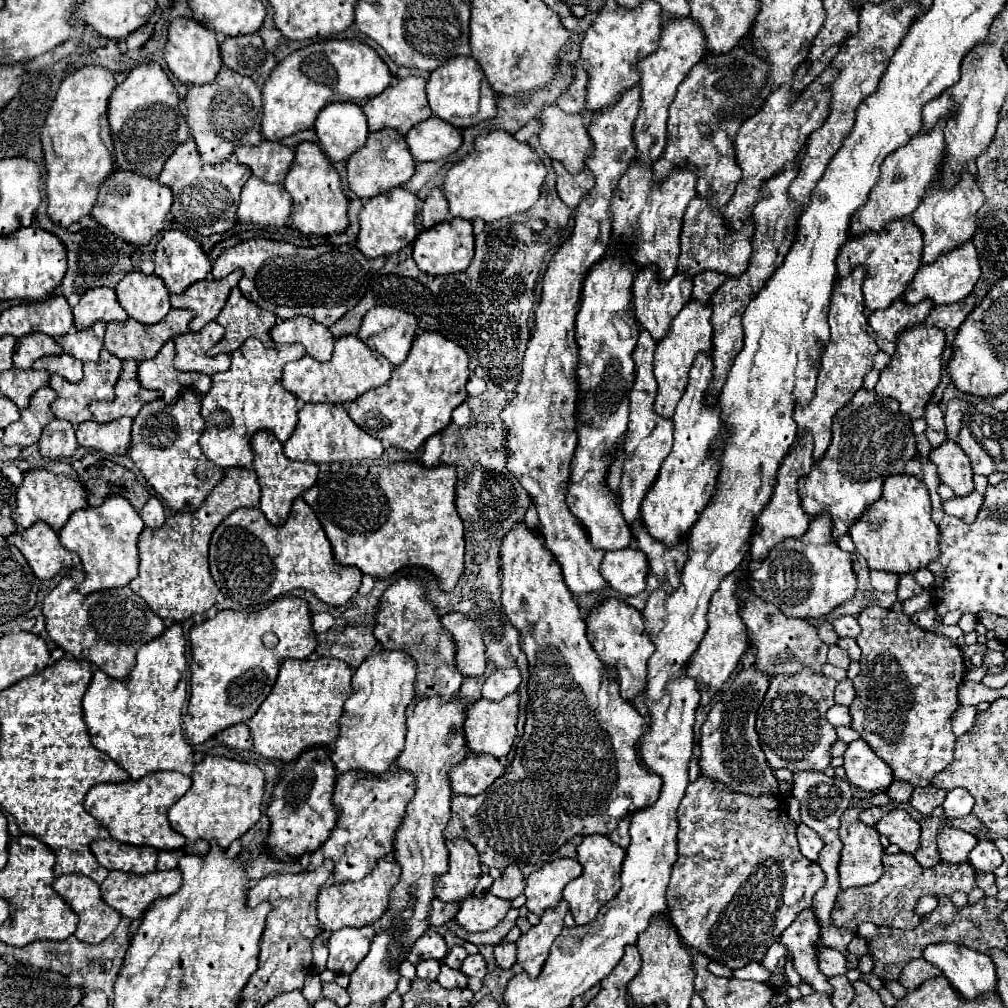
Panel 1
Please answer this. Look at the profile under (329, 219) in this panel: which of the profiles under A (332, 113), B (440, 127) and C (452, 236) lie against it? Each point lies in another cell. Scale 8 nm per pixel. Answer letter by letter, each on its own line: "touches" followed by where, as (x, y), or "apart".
A: touches (324, 153)
B: apart
C: apart

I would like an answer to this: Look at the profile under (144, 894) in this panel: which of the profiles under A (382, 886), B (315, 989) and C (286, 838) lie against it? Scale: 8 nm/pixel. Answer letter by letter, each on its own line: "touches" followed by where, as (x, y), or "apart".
A: apart
B: apart
C: apart

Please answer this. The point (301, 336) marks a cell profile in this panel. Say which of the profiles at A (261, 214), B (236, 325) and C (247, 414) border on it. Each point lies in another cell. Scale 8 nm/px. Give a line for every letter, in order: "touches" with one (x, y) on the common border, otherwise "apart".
A: apart
B: touches (271, 335)
C: touches (294, 343)

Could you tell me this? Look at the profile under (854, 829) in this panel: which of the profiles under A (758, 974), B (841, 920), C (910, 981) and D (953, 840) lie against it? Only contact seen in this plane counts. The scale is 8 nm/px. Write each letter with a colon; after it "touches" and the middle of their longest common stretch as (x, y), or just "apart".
A: apart
B: touches (872, 882)
C: apart
D: apart

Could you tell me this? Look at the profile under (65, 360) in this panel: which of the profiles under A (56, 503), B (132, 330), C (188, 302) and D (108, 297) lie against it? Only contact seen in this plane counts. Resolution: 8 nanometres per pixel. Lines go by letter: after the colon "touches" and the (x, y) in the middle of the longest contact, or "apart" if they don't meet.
A: apart
B: apart
C: apart
D: apart

